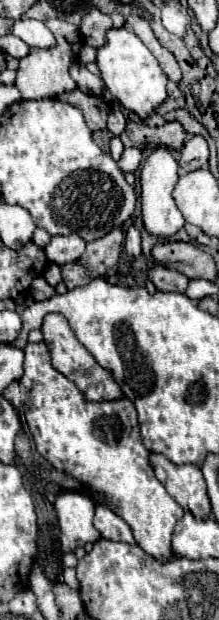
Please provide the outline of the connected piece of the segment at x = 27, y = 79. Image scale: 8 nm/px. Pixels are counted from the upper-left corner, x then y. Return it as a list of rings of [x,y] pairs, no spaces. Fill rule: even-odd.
[[[50,18],[46,20],[46,26],[52,30],[54,38],[56,38],[56,46],[42,50],[42,48],[30,48],[28,56],[20,58],[20,68],[18,68],[18,76],[16,76],[16,88],[22,92],[24,100],[40,100],[40,98],[56,98],[62,92],[72,92],[76,90],[74,80],[70,78],[70,64],[78,62],[78,54],[82,48],[82,36],[78,32],[78,26],[66,22],[66,20],[58,20],[58,18]]]

